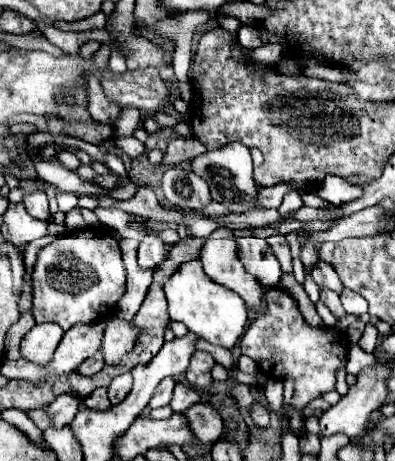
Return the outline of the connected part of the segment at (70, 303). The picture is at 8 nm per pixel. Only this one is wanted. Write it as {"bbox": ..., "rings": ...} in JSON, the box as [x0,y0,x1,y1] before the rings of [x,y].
{"bbox":[32,232,126,330],"rings":[[[74,232],[72,236],[56,238],[38,252],[38,260],[34,264],[32,306],[36,322],[54,322],[62,330],[70,330],[74,324],[100,322],[114,314],[124,292],[126,268],[120,258],[118,240],[110,234],[94,236],[90,232]]]}

